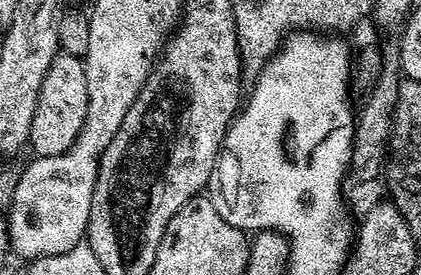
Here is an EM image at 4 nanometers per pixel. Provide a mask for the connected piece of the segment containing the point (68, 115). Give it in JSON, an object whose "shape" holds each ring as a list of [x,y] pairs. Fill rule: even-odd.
{"shape":[[[58,53],[47,69],[47,77],[43,77],[39,101],[35,105],[35,117],[31,117],[28,146],[33,147],[32,154],[55,157],[66,151],[75,141],[75,137],[79,137],[79,129],[83,129],[88,100],[84,62],[75,56]]]}

